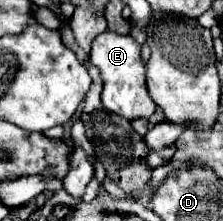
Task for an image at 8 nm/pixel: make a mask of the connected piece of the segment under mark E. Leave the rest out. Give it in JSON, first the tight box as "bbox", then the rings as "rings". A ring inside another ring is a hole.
{"bbox":[90,31,156,121],"rings":[[[114,31],[100,33],[92,43],[90,63],[96,65],[102,73],[102,105],[106,111],[118,113],[130,121],[150,117],[156,111],[156,105],[146,91],[146,65],[140,59],[140,45],[130,35],[118,35]]]}

